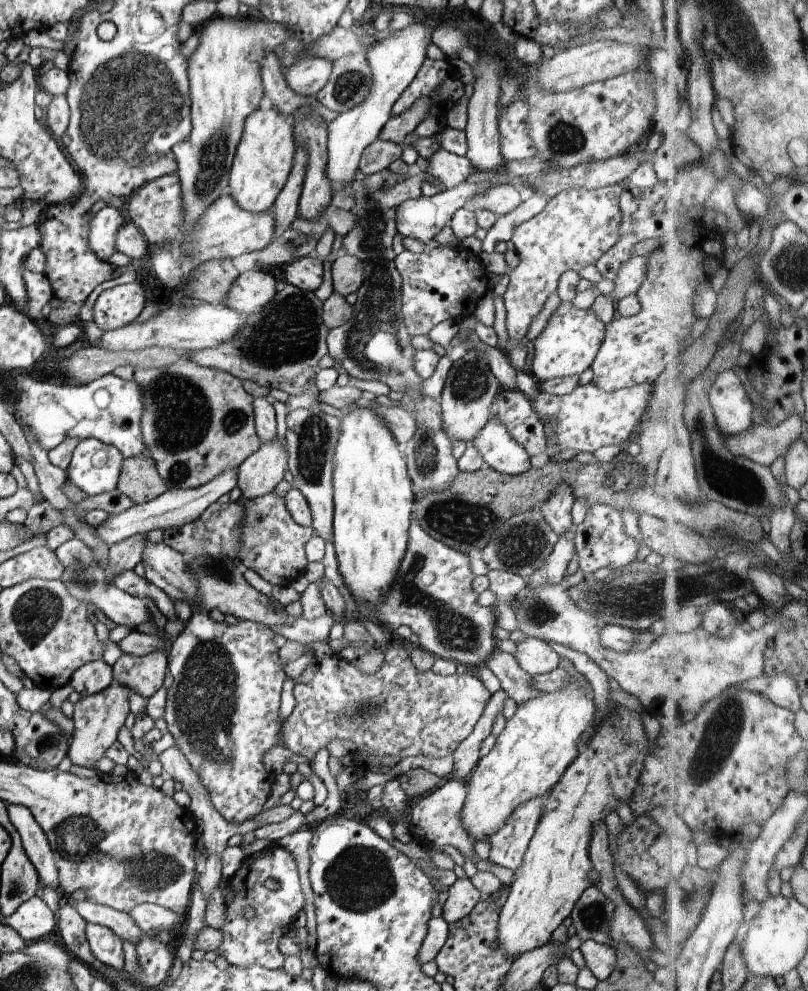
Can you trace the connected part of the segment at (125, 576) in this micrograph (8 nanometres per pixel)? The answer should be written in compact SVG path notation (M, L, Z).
M129 569L122 573L117 573L112 580L112 584L123 592L134 597L139 597L155 604L154 606L162 613L163 616L175 621L176 610L175 602L160 589L151 584L145 577L138 576L134 570Z

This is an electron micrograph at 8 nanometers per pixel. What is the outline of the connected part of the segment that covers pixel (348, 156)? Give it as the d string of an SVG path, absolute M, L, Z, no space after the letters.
M414 20L413 23L408 23L406 28L399 31L394 31L387 38L375 41L367 48L367 61L371 68L371 85L366 95L359 105L353 106L350 110L340 113L337 118L328 123L329 126L329 141L327 144L329 152L329 161L327 162L326 174L331 182L333 193L338 190L346 182L353 182L354 174L359 170L359 162L364 149L374 140L378 139L380 130L384 128L384 124L391 117L391 108L394 106L398 97L408 88L410 82L416 78L416 73L420 70L424 59L427 57L427 48L431 43L431 34L434 29L423 23Z

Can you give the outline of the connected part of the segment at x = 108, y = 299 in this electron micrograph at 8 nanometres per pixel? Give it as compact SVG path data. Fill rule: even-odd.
M139 282L118 284L104 290L94 309L94 322L104 331L131 325L147 306L145 294Z

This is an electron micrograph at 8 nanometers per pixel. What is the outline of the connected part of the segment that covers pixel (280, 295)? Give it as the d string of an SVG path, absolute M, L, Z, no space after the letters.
M285 283L279 286L277 294L258 313L246 316L244 326L236 336L211 349L193 351L190 359L208 368L217 368L243 379L250 379L270 389L278 388L290 395L299 395L308 390L310 380L317 375L316 365L324 354L327 354L326 335L329 331L323 324L323 302L315 292L304 291Z

